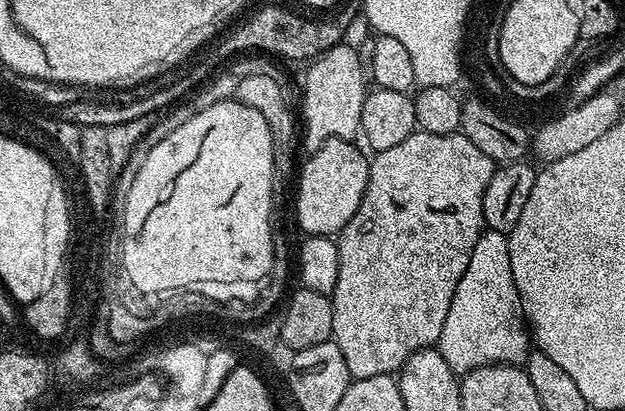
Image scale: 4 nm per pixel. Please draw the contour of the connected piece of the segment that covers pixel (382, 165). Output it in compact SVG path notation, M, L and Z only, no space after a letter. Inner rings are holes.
M417 130L410 133L402 142L398 142L398 146L390 146L390 150L382 150L371 157L362 202L358 210L354 210L354 218L350 218L350 222L346 222L346 226L338 234L338 282L330 294L334 310L332 339L335 340L338 350L342 350L342 358L346 358L346 370L350 370L353 380L399 373L400 367L407 362L410 354L423 348L431 348L439 341L442 322L446 322L446 314L450 314L454 290L462 274L466 274L474 242L478 242L480 233L486 228L482 214L482 198L486 194L486 186L493 171L494 161L482 154L482 150L478 150L478 146L474 146L474 142L470 142L470 138L462 134L443 136Z

